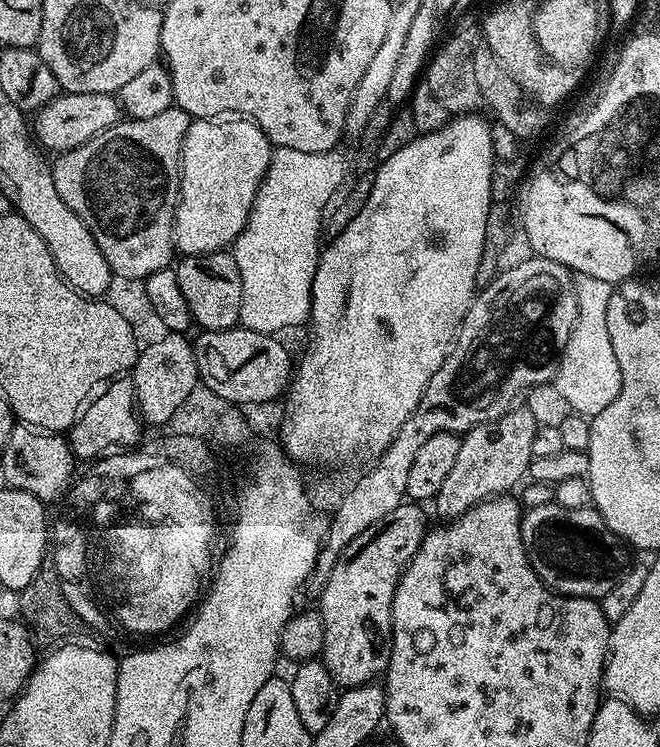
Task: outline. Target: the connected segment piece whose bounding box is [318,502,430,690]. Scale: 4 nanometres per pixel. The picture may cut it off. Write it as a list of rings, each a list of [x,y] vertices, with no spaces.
[[[405,502],[386,514],[370,530],[362,530],[350,546],[346,546],[343,556],[330,570],[330,578],[319,589],[320,605],[318,611],[324,627],[324,650],[322,659],[324,665],[330,670],[334,682],[341,689],[360,687],[363,684],[371,684],[387,669],[390,641],[392,639],[392,603],[394,602],[394,590],[400,581],[400,575],[404,568],[414,558],[414,554],[422,546],[424,533],[428,531],[429,521],[424,521],[424,512],[419,503]]]

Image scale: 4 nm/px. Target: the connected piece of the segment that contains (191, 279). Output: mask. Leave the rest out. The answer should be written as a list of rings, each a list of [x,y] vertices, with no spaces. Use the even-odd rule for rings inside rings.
[[[231,251],[207,252],[201,256],[184,256],[181,264],[175,265],[178,286],[186,297],[186,306],[190,306],[193,321],[204,330],[222,331],[235,328],[240,324],[242,310],[242,274],[238,270],[238,262]]]

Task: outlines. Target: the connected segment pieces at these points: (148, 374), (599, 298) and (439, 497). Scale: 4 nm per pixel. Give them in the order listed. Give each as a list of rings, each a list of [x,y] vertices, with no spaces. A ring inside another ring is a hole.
[[[164,334],[161,340],[143,345],[137,355],[130,379],[132,391],[136,394],[139,415],[152,424],[167,425],[179,407],[189,403],[192,391],[198,388],[200,372],[195,362],[193,341],[184,334]],[[188,339],[188,340],[187,340]],[[148,419],[148,420],[147,420]]]
[[[577,275],[578,318],[570,338],[563,341],[562,351],[556,366],[554,387],[569,404],[573,413],[589,418],[596,416],[614,398],[618,398],[622,387],[622,370],[618,370],[618,358],[614,358],[614,346],[610,342],[610,330],[606,330],[606,310],[610,306],[613,285],[602,282],[602,278]]]
[[[514,406],[504,416],[463,433],[458,459],[454,461],[454,467],[450,469],[446,482],[442,482],[442,490],[438,490],[434,501],[437,514],[444,516],[440,518],[454,520],[483,500],[511,493],[511,488],[515,489],[528,476],[528,464],[533,457],[530,445],[534,442],[538,419],[530,409],[520,407]]]

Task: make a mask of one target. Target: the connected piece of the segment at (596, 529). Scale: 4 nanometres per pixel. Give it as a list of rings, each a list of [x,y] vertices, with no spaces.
[[[553,502],[550,504],[543,504],[537,508],[527,509],[527,511],[523,513],[520,522],[520,533],[522,534],[522,542],[524,543],[524,552],[528,556],[530,566],[538,574],[538,578],[543,584],[551,588],[552,591],[560,593],[561,596],[577,596],[578,598],[586,598],[587,600],[594,600],[597,602],[603,601],[603,596],[610,595],[611,592],[623,582],[624,575],[627,574],[628,567],[632,564],[631,554],[633,555],[633,553],[630,551],[629,545],[621,540],[620,537],[615,536],[610,530],[610,526],[606,526],[602,514],[591,506],[582,509],[567,509],[566,506]]]

